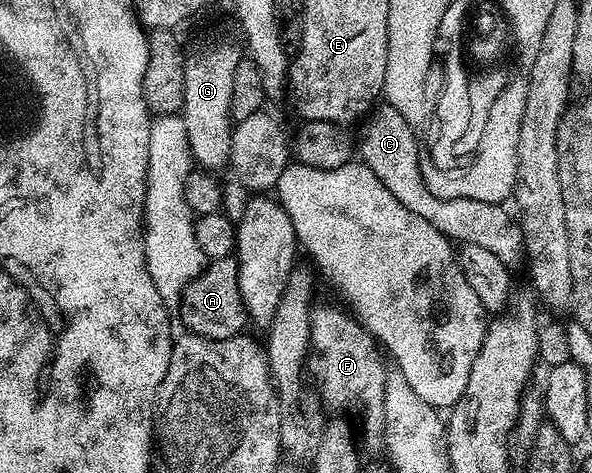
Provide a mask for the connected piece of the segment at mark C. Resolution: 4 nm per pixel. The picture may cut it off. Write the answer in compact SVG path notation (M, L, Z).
M386 102L378 103L366 119L367 126L361 138L360 159L377 176L385 188L393 193L411 212L421 216L437 228L451 241L467 245L469 243L487 248L508 268L522 263L523 230L518 221L505 210L500 203L472 200L469 197L436 199L436 196L421 176L419 160L419 142L412 126L397 108Z

